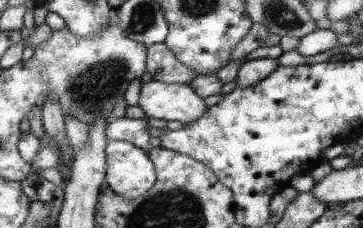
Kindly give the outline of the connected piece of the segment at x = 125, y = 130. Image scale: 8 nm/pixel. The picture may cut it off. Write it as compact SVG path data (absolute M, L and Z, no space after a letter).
M125 116L114 118L106 125L105 137L108 141L129 141L143 150L148 150L148 147L150 147L149 137L151 137L151 134L147 131L149 125L147 116L139 119Z

